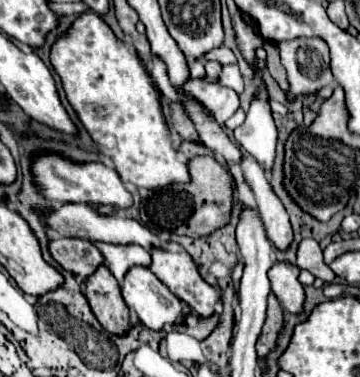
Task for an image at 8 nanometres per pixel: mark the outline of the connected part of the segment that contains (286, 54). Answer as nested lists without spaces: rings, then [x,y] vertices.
[[[293,39],[283,41],[277,47],[281,53],[281,63],[287,71],[289,89],[285,91],[285,97],[289,101],[317,93],[325,85],[333,85],[333,75],[329,69],[329,47],[323,39]]]

